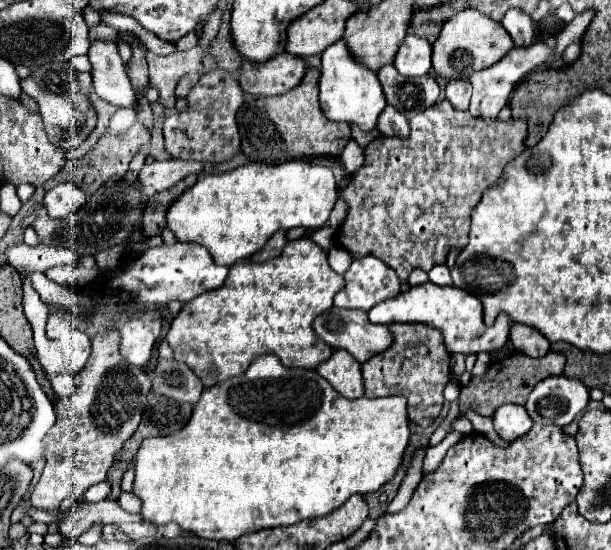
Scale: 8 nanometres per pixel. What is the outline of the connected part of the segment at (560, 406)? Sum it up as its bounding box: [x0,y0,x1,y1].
[527,376,589,424]

